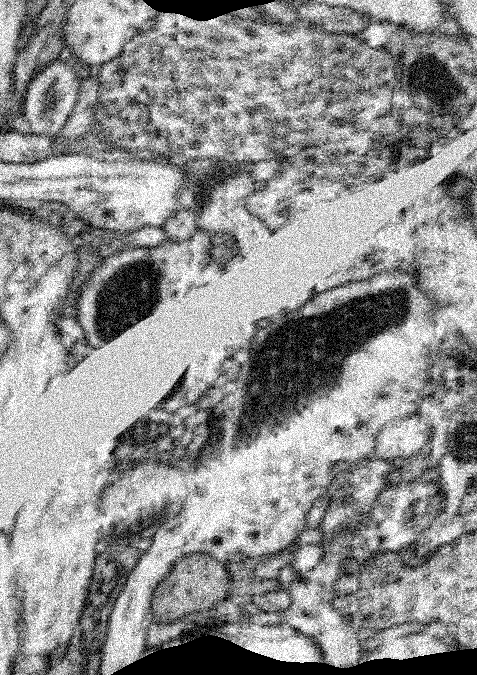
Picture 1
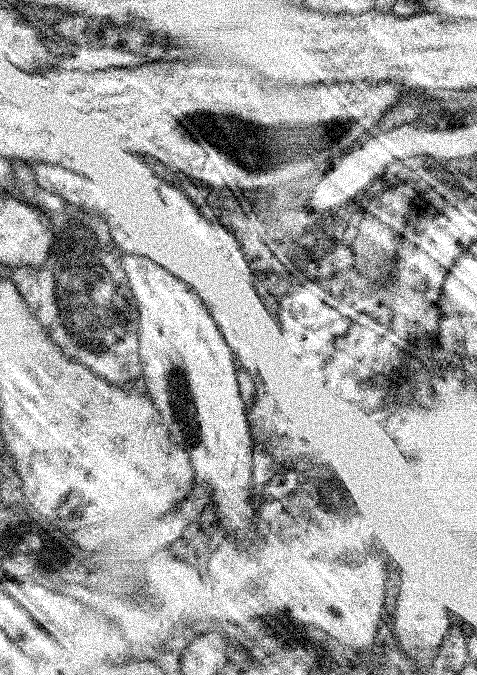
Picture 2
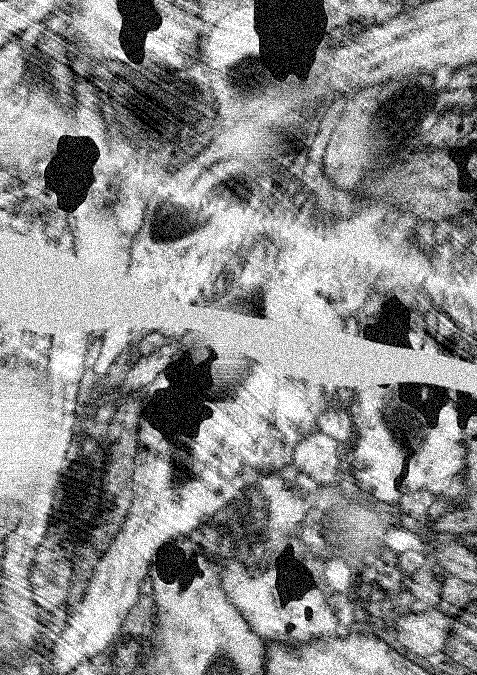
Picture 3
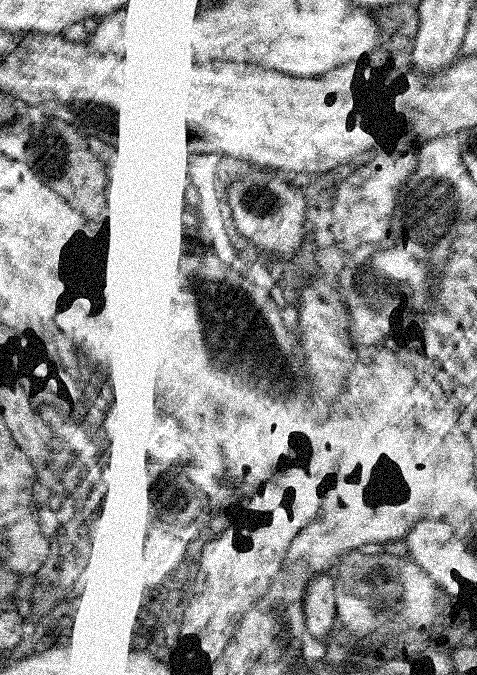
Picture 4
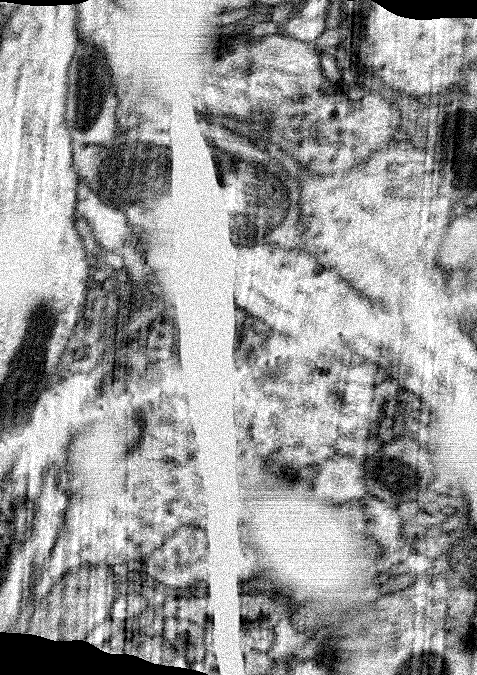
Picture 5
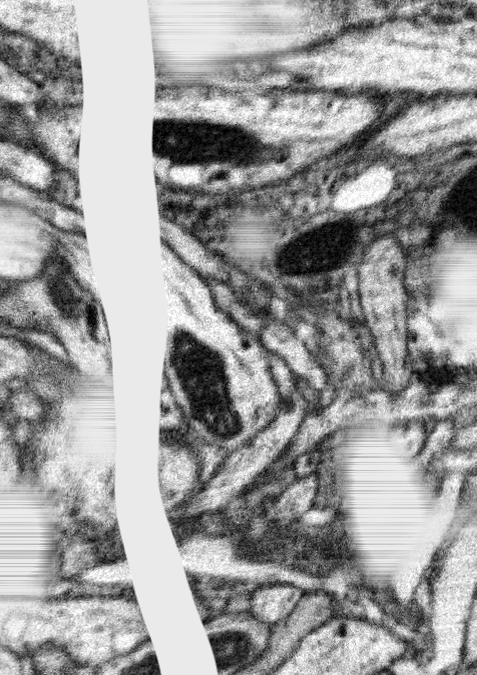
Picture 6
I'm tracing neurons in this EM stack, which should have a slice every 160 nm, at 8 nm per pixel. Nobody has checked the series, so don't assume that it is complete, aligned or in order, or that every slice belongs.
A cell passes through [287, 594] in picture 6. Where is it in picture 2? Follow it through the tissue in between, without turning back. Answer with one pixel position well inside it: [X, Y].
[203, 659]

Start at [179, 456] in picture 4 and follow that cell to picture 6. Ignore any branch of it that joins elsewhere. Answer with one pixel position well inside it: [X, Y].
[407, 442]

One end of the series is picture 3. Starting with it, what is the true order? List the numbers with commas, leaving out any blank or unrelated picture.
3, 1, 4, 5, 2, 6

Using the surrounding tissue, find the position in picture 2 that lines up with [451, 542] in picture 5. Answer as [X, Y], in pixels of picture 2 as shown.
[388, 567]

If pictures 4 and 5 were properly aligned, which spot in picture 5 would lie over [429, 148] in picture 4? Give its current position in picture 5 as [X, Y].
[74, 177]

